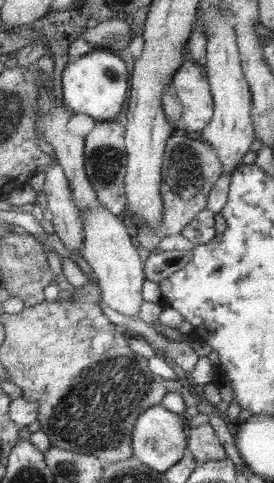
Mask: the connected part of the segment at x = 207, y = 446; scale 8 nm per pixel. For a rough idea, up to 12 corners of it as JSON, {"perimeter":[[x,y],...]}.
{"perimeter":[[199,412],[189,424],[188,451],[200,465],[229,458],[211,425]]}

